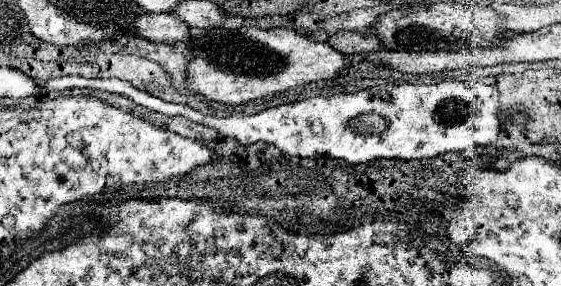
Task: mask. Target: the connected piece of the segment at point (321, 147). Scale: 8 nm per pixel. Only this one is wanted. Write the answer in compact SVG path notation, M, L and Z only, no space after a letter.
M64 77L64 89L100 89L106 93L118 93L122 97L128 97L136 105L148 107L152 111L164 113L168 117L182 115L190 121L196 121L200 125L212 127L218 133L226 137L238 139L242 145L252 145L258 141L270 143L278 147L284 155L296 155L296 157L320 157L328 155L332 159L344 159L352 165L356 163L368 163L374 159L408 159L421 160L433 159L446 155L446 153L464 153L470 149L480 149L488 147L494 143L500 135L500 117L498 117L498 89L492 85L484 85L482 81L444 81L438 85L380 85L372 89L364 89L358 93L348 93L348 95L332 95L332 97L312 97L272 109L264 109L256 115L250 117L214 117L214 115L202 115L200 111L182 105L182 103L170 103L162 101L146 91L140 91L132 87L126 81L120 79L84 79L84 77Z

